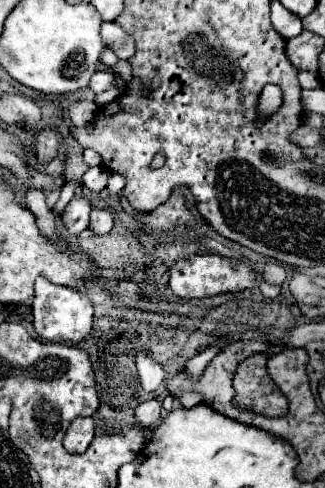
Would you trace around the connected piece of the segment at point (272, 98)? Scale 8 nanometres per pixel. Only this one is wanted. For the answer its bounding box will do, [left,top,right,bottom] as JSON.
[257,85,283,121]

